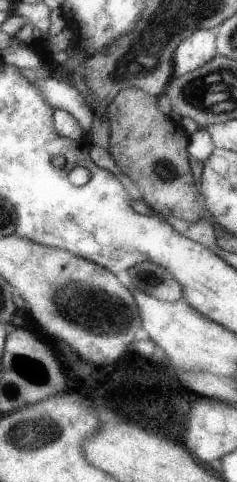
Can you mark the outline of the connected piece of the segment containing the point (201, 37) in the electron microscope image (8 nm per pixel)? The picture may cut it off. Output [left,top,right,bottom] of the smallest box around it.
[172,29,216,76]

